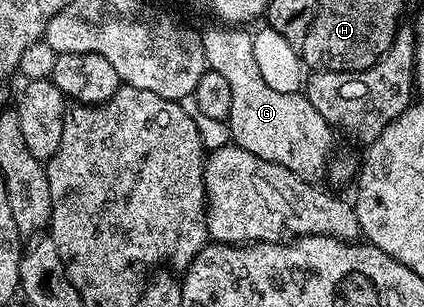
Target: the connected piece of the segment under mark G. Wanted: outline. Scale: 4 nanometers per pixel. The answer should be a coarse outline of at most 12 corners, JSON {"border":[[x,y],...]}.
{"border":[[202,29],[229,82],[225,121],[241,150],[319,182],[331,125],[302,91],[261,78],[252,33]]}

